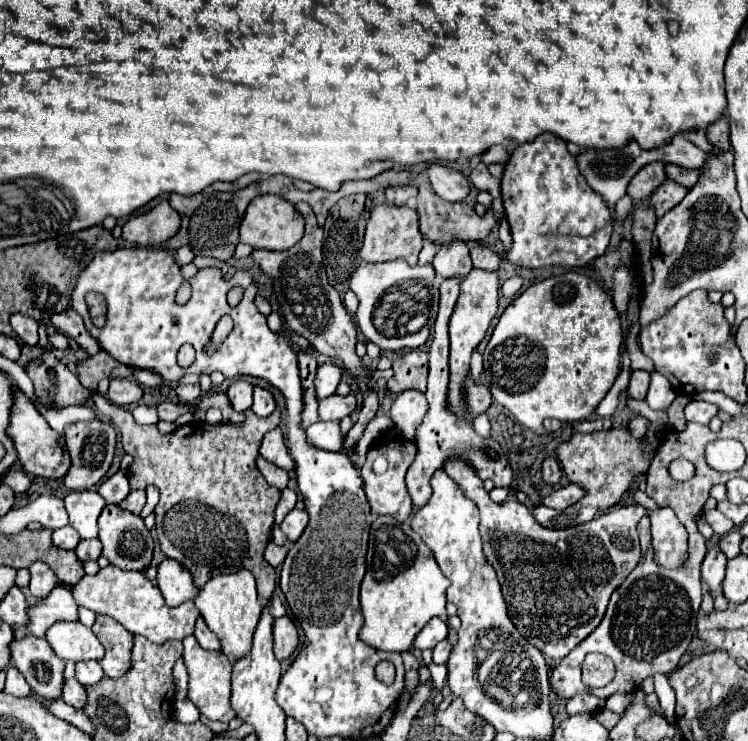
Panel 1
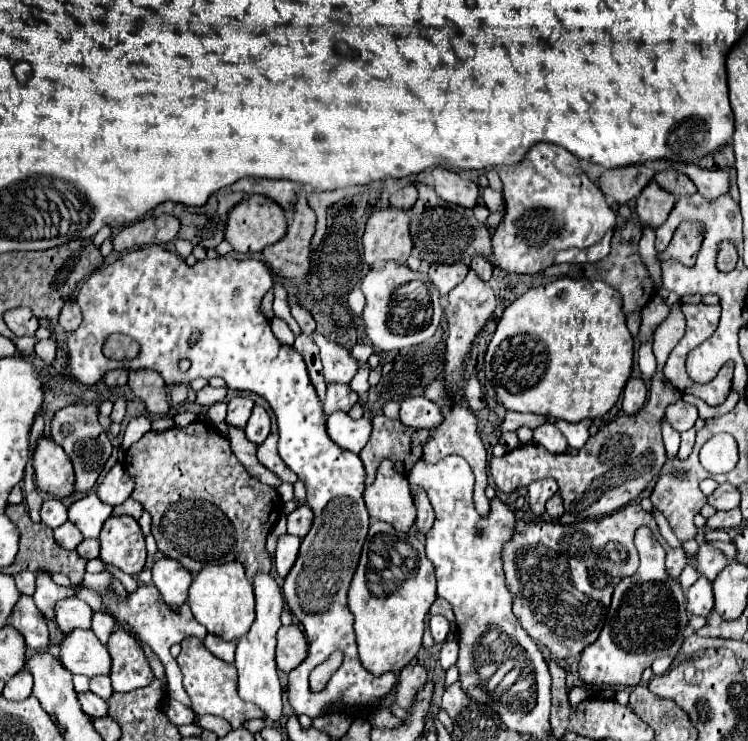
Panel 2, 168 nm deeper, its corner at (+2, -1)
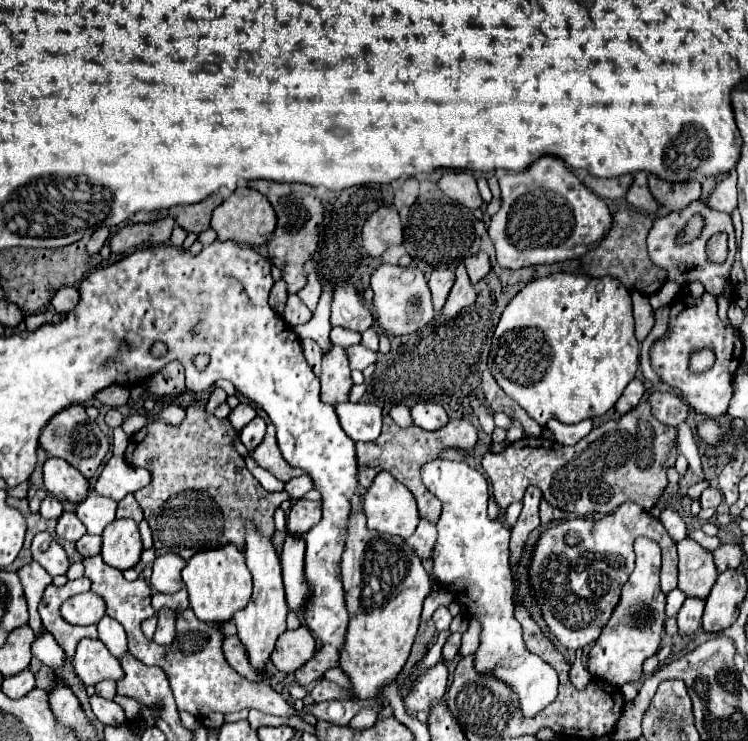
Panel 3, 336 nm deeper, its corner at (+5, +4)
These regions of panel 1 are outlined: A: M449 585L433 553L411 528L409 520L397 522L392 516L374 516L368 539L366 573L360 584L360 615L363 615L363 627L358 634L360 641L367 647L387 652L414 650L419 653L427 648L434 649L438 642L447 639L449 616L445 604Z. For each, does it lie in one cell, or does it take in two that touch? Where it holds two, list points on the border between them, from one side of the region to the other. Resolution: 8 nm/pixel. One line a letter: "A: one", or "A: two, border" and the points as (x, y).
A: two, border (447, 625), (439, 616), (434, 617), (414, 637), (411, 646), (413, 649)

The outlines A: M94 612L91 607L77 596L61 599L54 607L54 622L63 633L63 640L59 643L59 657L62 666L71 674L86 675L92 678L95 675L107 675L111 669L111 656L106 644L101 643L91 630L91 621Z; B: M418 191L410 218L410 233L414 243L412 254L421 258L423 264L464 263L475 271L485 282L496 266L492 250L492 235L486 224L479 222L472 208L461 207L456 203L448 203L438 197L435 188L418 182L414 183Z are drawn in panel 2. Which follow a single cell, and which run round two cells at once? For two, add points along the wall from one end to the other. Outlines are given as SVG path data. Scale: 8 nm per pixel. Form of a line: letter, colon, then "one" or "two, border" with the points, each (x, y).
A: two, border (90, 628), (75, 628), (63, 634)
B: two, border (469, 264), (477, 254), (480, 254), (493, 266)

